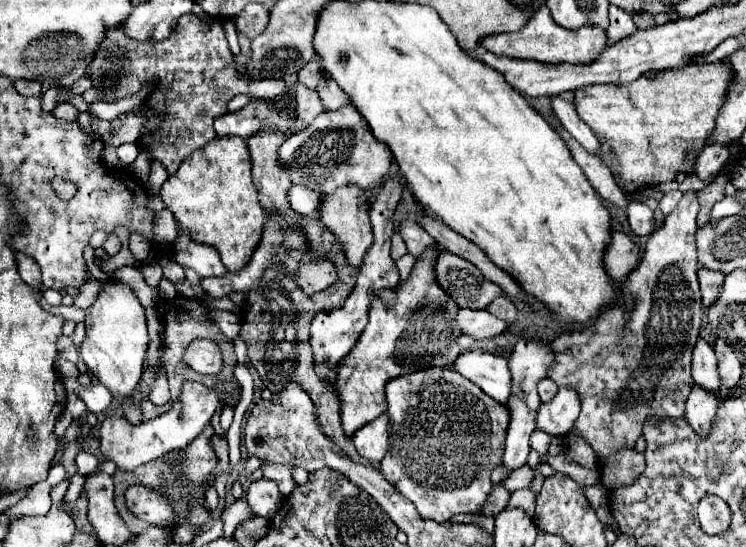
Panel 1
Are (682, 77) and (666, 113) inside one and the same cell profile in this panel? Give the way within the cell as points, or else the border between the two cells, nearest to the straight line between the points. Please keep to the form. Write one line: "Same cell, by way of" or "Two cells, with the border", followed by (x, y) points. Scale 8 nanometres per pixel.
Same cell, by way of (667, 93)

